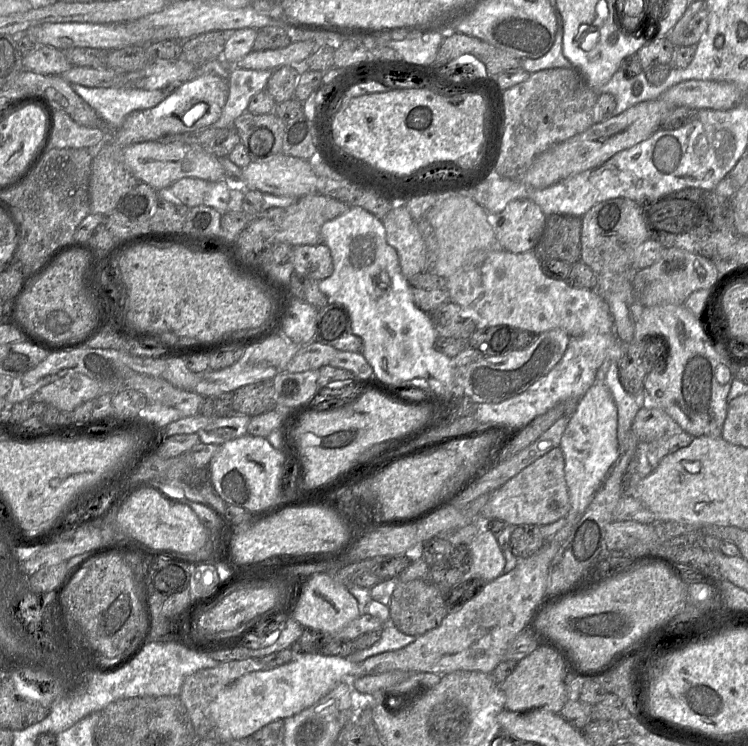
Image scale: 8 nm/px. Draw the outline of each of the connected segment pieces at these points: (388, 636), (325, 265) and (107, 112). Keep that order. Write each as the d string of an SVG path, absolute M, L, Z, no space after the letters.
M387 622L382 629L381 638L371 647L345 657L353 662L362 663L374 655L401 649L412 643L417 636L407 635L401 632L392 622Z
M324 243L292 246L291 262L295 273L316 281L329 277L334 271L331 251Z
M72 85L73 90L106 122L112 131L118 130L127 115L136 110L155 107L170 90L144 90L132 87L87 87Z

